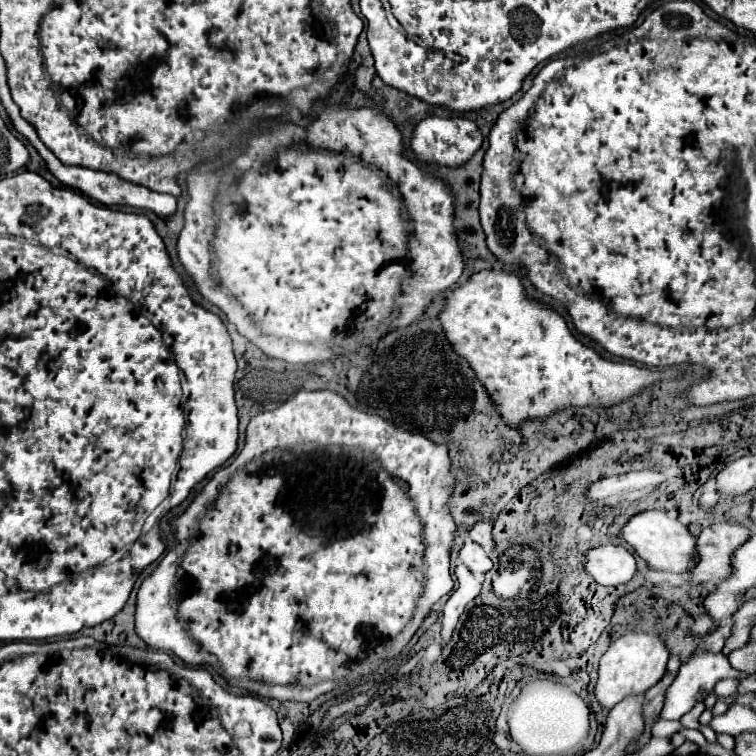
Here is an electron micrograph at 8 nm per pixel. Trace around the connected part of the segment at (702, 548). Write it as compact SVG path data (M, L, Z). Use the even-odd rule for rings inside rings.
M718 523L706 527L696 539L698 561L688 571L694 583L710 583L720 581L730 575L730 557L738 545L748 539L750 531L732 525L732 523Z

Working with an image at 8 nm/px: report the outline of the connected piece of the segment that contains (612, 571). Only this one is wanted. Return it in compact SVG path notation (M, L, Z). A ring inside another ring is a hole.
M600 545L586 551L586 571L590 577L608 587L628 583L636 573L636 559L622 545Z

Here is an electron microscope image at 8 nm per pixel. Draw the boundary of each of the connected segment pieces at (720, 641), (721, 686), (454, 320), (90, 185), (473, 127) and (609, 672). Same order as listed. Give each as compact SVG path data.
M726 623L726 625L720 625L714 633L710 633L704 641L706 649L710 651L720 651L724 647L724 641L730 637L730 631L732 631L732 623Z
M720 679L720 681L714 685L714 693L720 695L720 697L734 695L736 689L738 689L738 683L740 683L740 679Z
M482 271L470 277L468 283L454 289L448 297L444 311L440 313L442 327L446 329L446 337L452 343L454 351L468 359L474 367L476 377L488 389L490 397L496 401L500 415L510 425L520 425L526 419L544 419L554 411L560 411L568 405L594 405L594 407L610 407L618 401L626 401L628 397L640 393L646 385L678 377L678 371L648 371L636 365L624 365L602 359L594 349L582 345L576 337L572 337L566 321L556 315L550 307L530 301L524 297L524 287L516 275Z
M50 157L48 169L64 185L78 187L82 193L90 195L92 199L96 199L98 203L108 205L108 207L112 207L112 205L130 205L130 207L138 207L138 209L150 209L150 211L154 211L160 217L170 217L176 211L176 197L174 195L162 195L158 191L146 189L144 185L134 185L134 183L122 181L120 177L114 177L114 173L102 173L102 171L94 171L94 169L62 165L62 161L58 161L58 157Z
M436 115L416 125L414 137L410 141L410 147L420 161L448 167L456 167L468 161L480 149L480 145L482 145L482 133L474 121L464 117L436 117Z
M628 631L620 639L616 639L608 651L600 659L598 667L598 683L596 683L596 699L604 709L612 709L622 697L632 695L632 693L644 693L652 685L656 685L664 671L666 671L666 661L668 661L668 647L662 637L654 633L644 633L644 631Z

